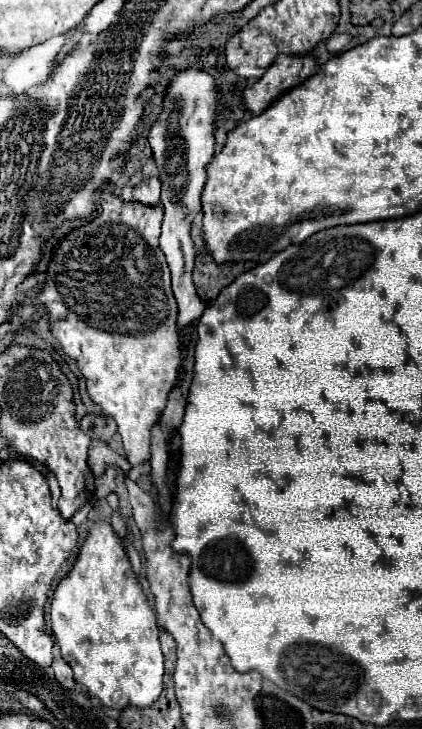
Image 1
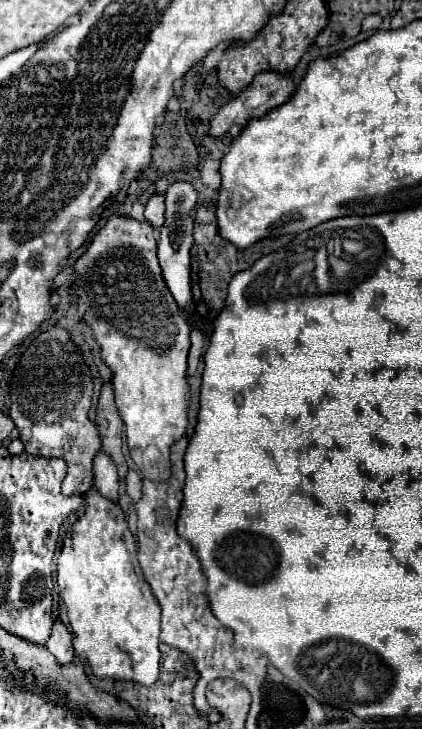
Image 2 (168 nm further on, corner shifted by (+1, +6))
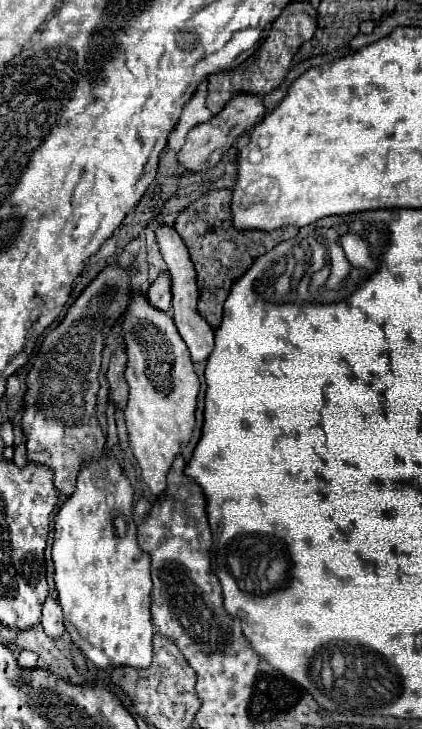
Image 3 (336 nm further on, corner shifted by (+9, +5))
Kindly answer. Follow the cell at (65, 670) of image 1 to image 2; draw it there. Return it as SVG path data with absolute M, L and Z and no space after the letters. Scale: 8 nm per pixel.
M56 622L52 628L52 636L46 644L46 648L54 654L58 664L70 664L74 660L74 648L72 648L72 636L64 628L64 624Z

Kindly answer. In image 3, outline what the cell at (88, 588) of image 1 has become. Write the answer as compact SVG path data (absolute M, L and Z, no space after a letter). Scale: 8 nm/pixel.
M102 455L100 459L84 461L78 473L76 491L64 501L54 517L52 561L56 567L54 581L66 621L65 628L73 643L98 669L120 665L142 669L152 661L154 626L150 615L150 555L138 547L132 509L132 483L114 457Z

